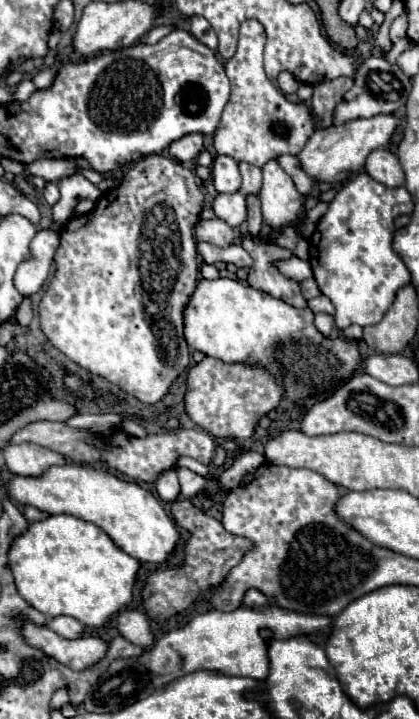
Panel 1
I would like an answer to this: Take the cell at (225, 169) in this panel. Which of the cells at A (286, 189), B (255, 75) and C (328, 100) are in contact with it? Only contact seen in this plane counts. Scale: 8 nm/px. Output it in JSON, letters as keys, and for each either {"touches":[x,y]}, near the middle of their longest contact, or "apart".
{"A":"apart","B":{"touches":[228,155]},"C":"apart"}

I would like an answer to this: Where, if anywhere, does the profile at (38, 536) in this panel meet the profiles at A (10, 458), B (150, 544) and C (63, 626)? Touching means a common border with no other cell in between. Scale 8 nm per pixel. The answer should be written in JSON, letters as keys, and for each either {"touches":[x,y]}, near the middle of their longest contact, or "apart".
{"A":"apart","B":{"touches":[104,531]},"C":{"touches":[72,617]}}

